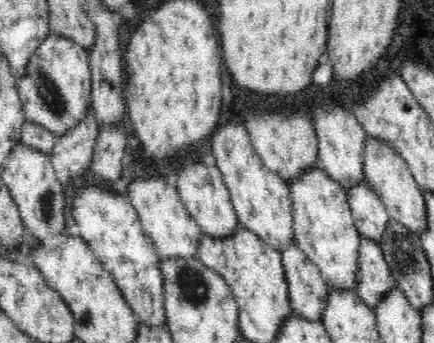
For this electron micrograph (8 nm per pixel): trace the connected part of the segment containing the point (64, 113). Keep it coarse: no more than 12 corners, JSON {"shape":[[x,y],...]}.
{"shape":[[50,30],[17,87],[58,138],[92,109],[89,51]]}

